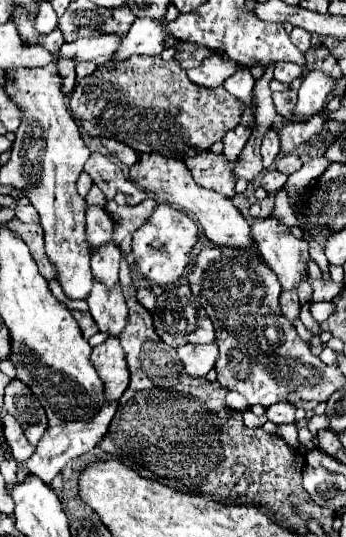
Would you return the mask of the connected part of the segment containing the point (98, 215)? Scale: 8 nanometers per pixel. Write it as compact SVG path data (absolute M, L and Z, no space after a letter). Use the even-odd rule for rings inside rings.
M89 206L87 208L87 242L89 246L99 246L103 240L113 238L113 220L105 212L105 208Z

